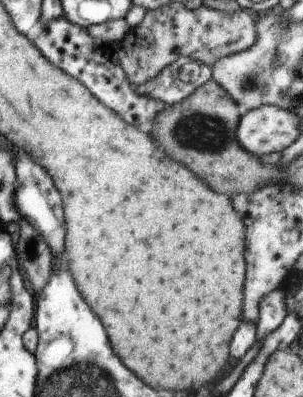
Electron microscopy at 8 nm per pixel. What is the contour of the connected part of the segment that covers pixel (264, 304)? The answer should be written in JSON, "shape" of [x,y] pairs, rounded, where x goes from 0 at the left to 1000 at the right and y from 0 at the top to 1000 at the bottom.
{"shape":[[[901,730],[858,761],[858,796],[845,811],[842,856],[868,856],[878,841],[904,836],[944,796],[934,730]]]}

